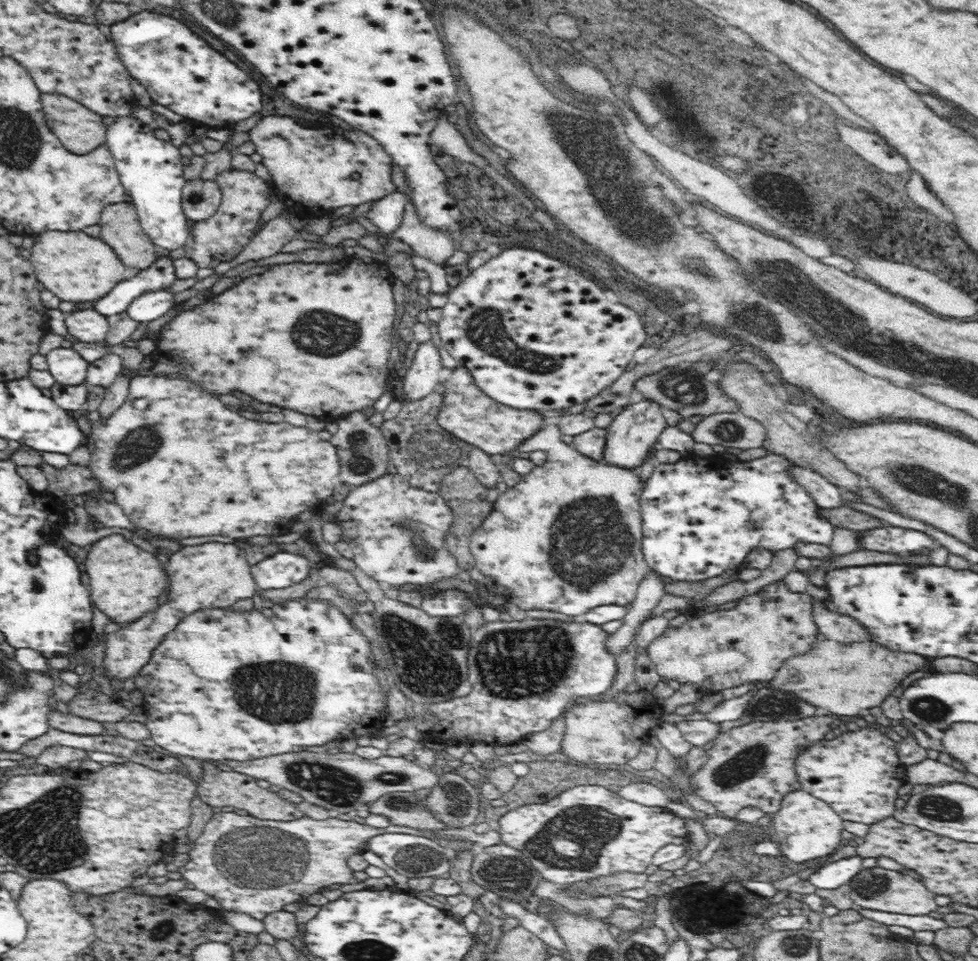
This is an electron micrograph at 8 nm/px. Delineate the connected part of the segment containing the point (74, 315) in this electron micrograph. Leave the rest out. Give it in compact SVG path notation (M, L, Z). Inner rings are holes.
M80 309L66 313L66 328L80 342L98 343L105 340L109 331L107 317L95 309Z

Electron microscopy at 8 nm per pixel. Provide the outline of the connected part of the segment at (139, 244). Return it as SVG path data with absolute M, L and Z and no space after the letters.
M124 201L106 207L98 226L100 238L114 248L130 271L144 270L159 258L159 247L141 228L134 204Z

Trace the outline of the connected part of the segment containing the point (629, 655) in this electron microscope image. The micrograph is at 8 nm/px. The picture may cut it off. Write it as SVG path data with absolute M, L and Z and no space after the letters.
M634 644L625 646L623 653L616 660L615 680L612 687L599 696L577 698L569 704L566 712L568 712L574 705L579 705L586 701L613 701L620 691L624 691L630 683L634 682L634 661L636 655Z

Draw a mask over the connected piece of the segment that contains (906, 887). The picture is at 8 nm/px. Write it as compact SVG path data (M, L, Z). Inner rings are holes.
M878 866L872 867L870 871L874 876L886 878L886 886L884 890L868 898L855 890L855 879L851 883L853 887L850 897L856 907L909 916L930 915L938 908L935 895L927 890L920 878L913 873L900 873Z

